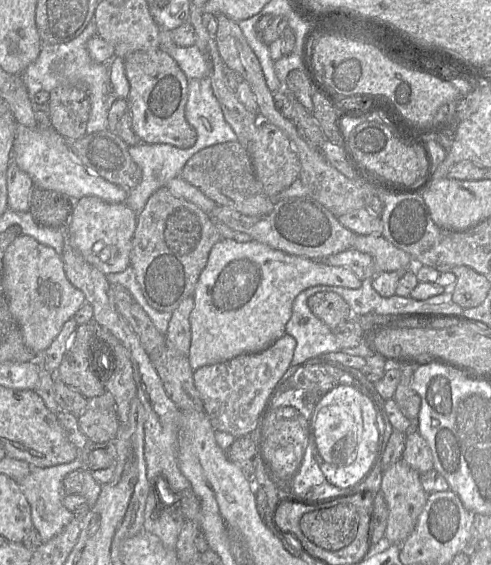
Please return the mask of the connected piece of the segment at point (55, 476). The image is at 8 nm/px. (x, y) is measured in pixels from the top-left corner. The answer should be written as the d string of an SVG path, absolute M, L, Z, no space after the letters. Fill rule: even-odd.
M78 456L74 461L66 464L46 468L31 466L29 474L18 481L20 489L31 506L33 527L38 531L42 542L47 542L59 534L76 517L63 504L64 496L67 494L63 480L70 472L74 470L81 471L81 465L82 463Z

